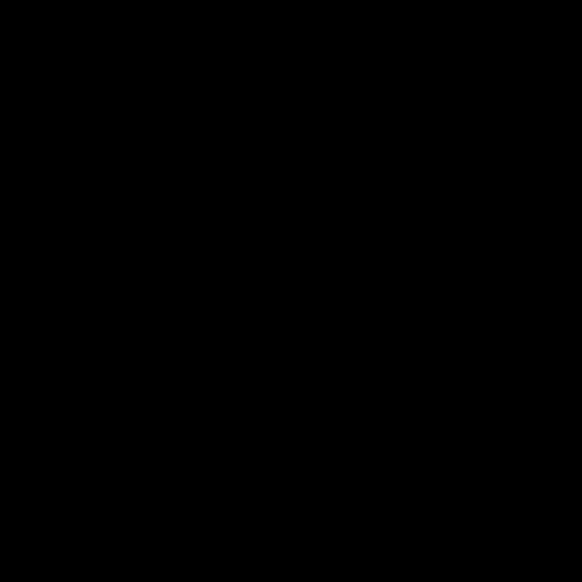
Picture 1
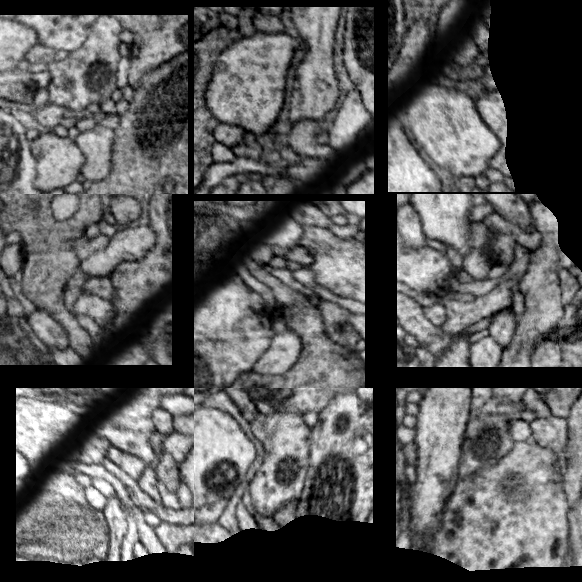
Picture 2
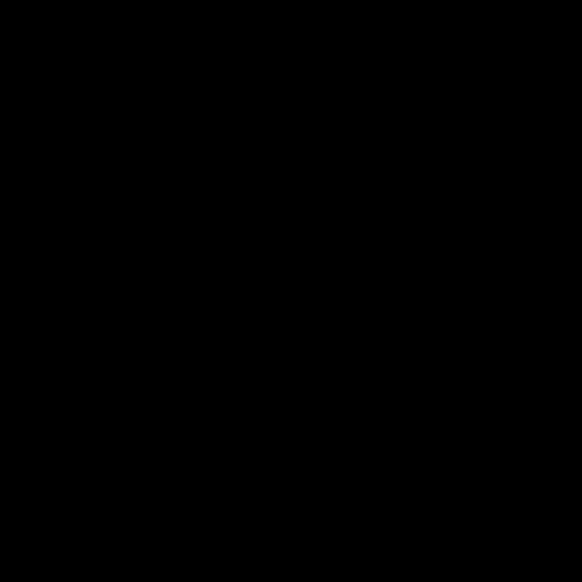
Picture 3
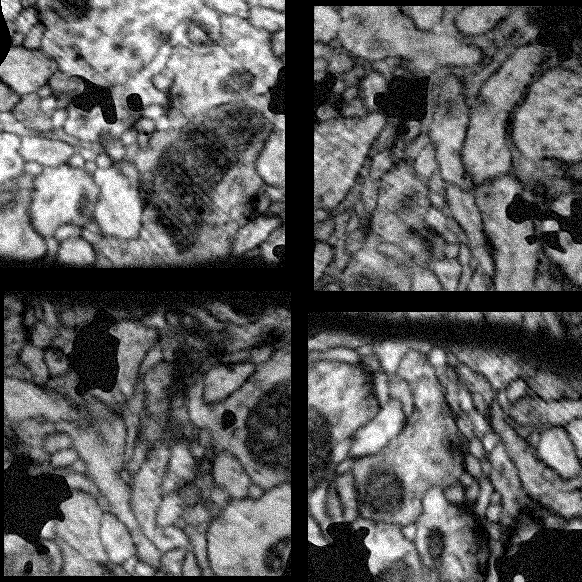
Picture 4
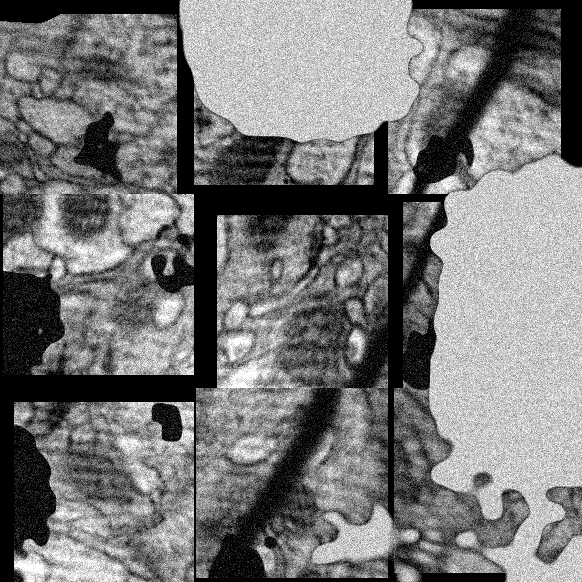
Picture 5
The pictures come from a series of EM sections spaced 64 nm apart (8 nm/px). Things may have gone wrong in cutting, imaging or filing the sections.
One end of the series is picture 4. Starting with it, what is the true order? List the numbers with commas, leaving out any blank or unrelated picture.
4, 5, 2

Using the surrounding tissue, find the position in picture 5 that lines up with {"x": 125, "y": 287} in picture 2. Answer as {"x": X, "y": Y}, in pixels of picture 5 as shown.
{"x": 208, "y": 399}

